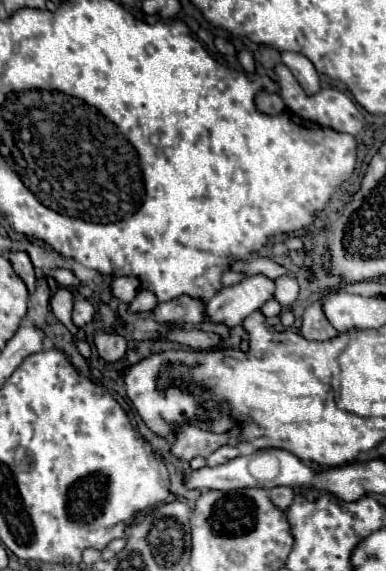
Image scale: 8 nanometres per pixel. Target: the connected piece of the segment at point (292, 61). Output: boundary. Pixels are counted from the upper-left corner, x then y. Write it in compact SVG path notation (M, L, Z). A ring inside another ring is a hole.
M285 51L281 53L281 57L283 57L283 63L291 69L291 73L295 73L295 79L303 85L303 89L307 89L307 93L319 91L319 73L305 55Z

